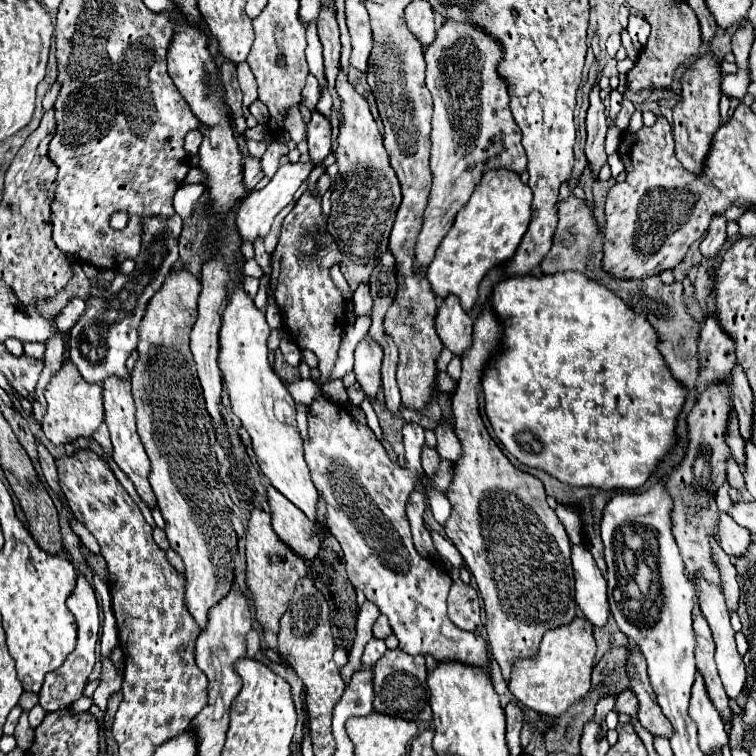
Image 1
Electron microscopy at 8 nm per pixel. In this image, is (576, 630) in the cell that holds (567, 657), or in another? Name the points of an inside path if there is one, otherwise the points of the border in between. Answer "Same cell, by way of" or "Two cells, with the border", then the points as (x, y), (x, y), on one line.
Same cell, by way of (574, 644)

